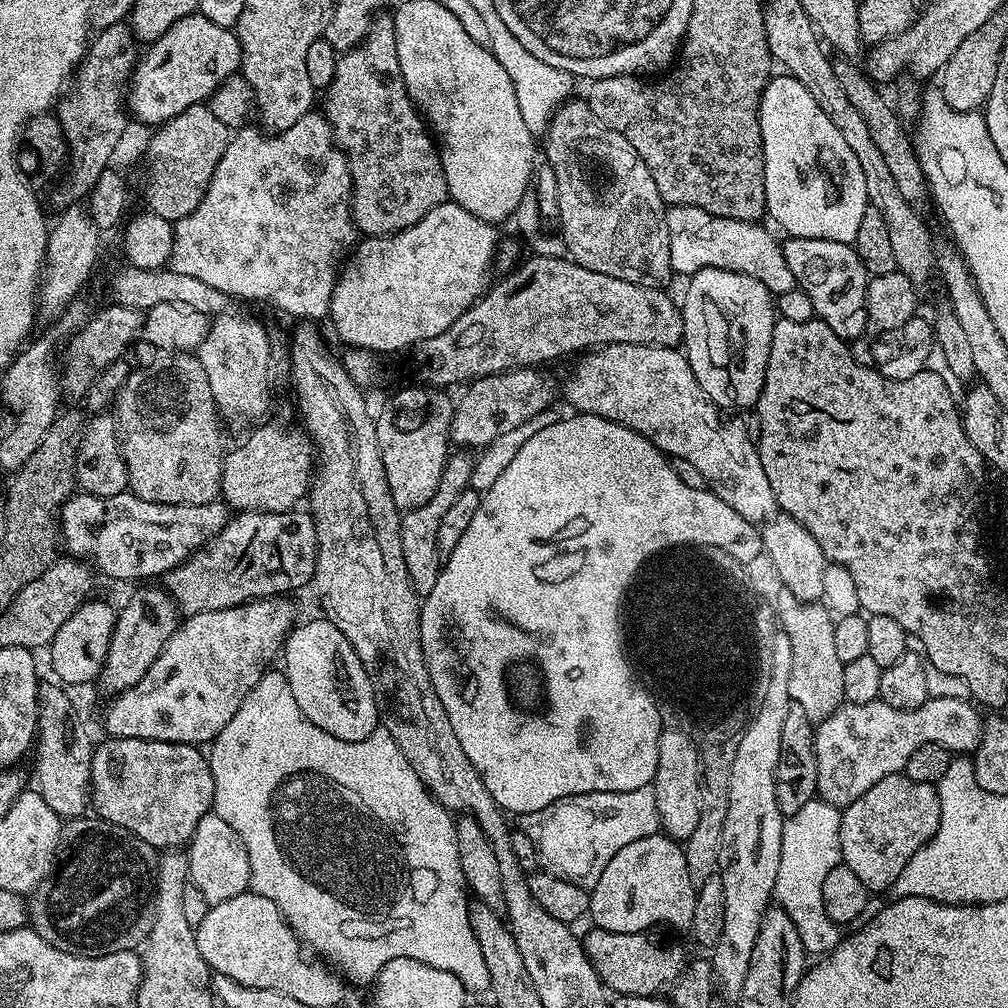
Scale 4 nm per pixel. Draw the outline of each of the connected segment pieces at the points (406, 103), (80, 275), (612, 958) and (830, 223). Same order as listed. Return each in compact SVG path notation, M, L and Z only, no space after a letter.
M377 15L368 36L356 48L336 61L336 73L330 86L323 89L322 114L332 127L336 145L348 160L352 175L352 221L364 236L392 236L414 226L434 206L449 199L446 174L440 165L438 145L426 127L426 121L408 97L402 66L398 66L398 46L391 15Z
M87 207L65 208L48 229L48 245L44 255L42 279L38 284L38 316L41 321L54 322L81 295L80 287L92 276L100 256L101 229L97 228Z
M595 926L589 929L589 932L583 933L582 936L584 953L600 976L605 989L616 996L659 997L663 988L664 991L671 989L690 963L690 956L682 949L663 948L651 940L648 932L622 934Z
M776 74L769 79L760 99L760 133L764 147L764 185L766 186L767 215L773 216L785 228L785 233L788 236L801 236L802 238L855 245L858 225L862 222L862 214L866 214L866 210L870 207L866 194L866 177L862 174L862 166L858 166L858 158L854 158L850 146L846 146L842 134L838 134L838 126L834 126L834 122L830 122L830 118L826 118L822 106L818 106L818 102L814 102L814 98L810 98L810 90L806 90L806 86L802 86L802 82L798 82L793 76L787 74Z

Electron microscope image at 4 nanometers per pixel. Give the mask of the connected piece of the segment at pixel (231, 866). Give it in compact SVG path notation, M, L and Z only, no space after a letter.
M209 814L200 819L186 845L186 855L190 884L202 892L209 906L226 902L226 898L238 898L238 894L249 891L250 854L246 854L246 845L238 838L238 830L222 822L220 816Z

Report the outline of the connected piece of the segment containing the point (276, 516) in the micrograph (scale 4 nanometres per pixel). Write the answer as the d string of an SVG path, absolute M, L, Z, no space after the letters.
M307 511L236 512L227 526L188 560L171 568L162 577L162 587L176 602L181 613L193 616L210 610L226 610L230 606L249 604L251 600L280 598L295 588L311 585L316 569L316 523Z

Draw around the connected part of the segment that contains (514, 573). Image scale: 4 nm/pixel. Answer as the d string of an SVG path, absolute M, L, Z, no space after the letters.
M565 415L554 426L546 426L546 430L522 442L510 466L498 474L498 482L482 493L470 527L443 561L438 582L434 582L434 590L423 597L420 610L420 641L438 702L442 702L446 718L450 718L450 726L454 726L454 734L466 758L474 762L474 770L478 770L486 790L490 790L490 798L494 798L496 805L508 814L537 812L587 792L638 790L649 787L655 778L658 738L662 731L658 710L651 696L636 688L637 673L630 666L624 666L620 636L616 636L616 604L620 604L620 596L624 593L624 584L628 584L628 576L632 576L632 568L636 568L648 552L660 554L677 546L718 547L745 566L762 556L761 529L742 518L734 506L726 506L726 502L712 491L686 486L686 482L682 482L673 470L672 460L645 436L601 416L571 415Z

